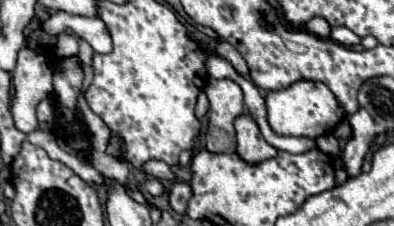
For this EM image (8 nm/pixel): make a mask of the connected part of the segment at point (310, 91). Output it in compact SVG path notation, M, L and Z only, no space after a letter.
M298 80L284 90L268 92L266 108L268 108L268 124L280 136L318 138L322 134L330 134L336 128L336 124L344 118L344 108L336 100L336 96L322 82L312 80Z

